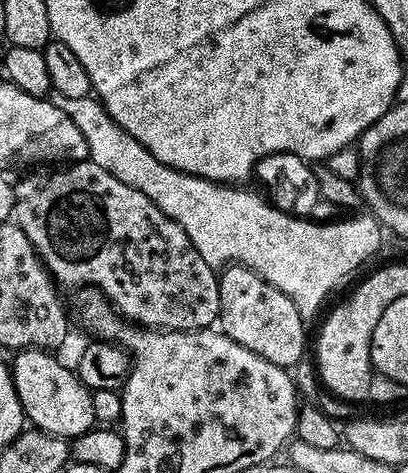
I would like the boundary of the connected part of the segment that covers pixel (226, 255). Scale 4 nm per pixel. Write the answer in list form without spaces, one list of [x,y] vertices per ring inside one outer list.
[[[52,91],[49,98],[77,129],[81,129],[90,162],[101,165],[105,173],[113,173],[117,181],[133,185],[133,189],[145,193],[165,217],[173,217],[173,221],[189,233],[193,249],[205,257],[210,267],[222,269],[232,263],[253,269],[269,281],[269,285],[281,289],[281,293],[297,305],[297,313],[301,313],[305,321],[311,321],[331,291],[337,290],[370,255],[379,251],[384,232],[374,217],[347,219],[344,223],[298,218],[279,211],[262,194],[242,191],[244,188],[239,185],[214,183],[157,161],[137,137],[129,137],[129,133],[109,117],[98,98],[91,95],[65,97],[65,93],[56,91]]]

